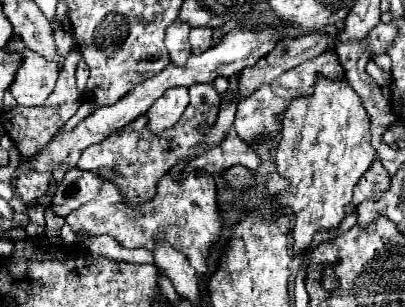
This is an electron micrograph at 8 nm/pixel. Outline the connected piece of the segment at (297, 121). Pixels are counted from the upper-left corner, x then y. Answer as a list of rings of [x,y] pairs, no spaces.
[[[317,75],[313,93],[295,97],[285,111],[283,139],[279,141],[275,163],[277,173],[291,181],[291,189],[281,191],[273,207],[277,213],[281,213],[281,209],[295,213],[293,249],[297,255],[309,249],[315,231],[337,227],[345,217],[345,207],[351,203],[355,183],[375,161],[369,123],[371,117],[347,77],[329,79]]]

